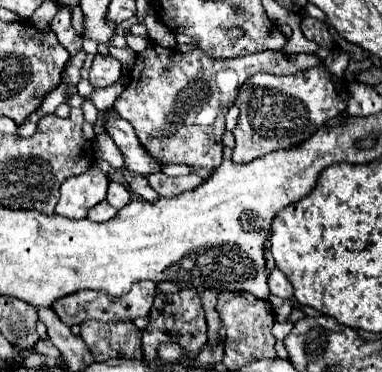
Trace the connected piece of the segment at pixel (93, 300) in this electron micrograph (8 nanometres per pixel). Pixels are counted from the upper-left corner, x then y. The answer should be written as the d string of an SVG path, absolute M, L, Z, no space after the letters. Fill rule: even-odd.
M139 281L133 285L133 289L121 297L111 297L103 291L79 291L73 293L69 297L63 297L59 301L55 301L53 311L59 315L59 319L71 327L71 325L79 325L81 321L87 319L97 319L97 321L133 321L137 317L147 317L153 305L153 297L155 297L155 283L151 281Z

